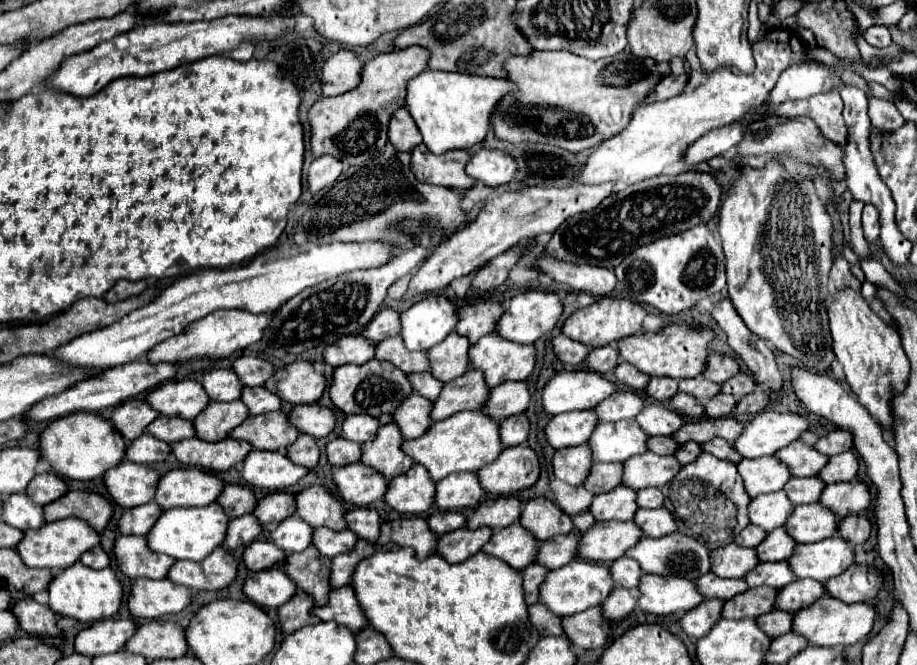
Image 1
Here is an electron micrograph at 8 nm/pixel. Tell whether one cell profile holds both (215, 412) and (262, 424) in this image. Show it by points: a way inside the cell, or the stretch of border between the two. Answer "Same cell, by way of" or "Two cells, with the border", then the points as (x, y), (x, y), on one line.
Two cells, with the border (227, 438), (227, 434), (232, 429), (238, 427), (238, 425), (241, 425), (249, 416)

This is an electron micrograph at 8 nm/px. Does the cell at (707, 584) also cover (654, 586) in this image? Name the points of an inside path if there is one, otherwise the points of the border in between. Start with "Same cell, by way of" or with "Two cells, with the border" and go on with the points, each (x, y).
Two cells, with the border (695, 581), (696, 589), (705, 598)

